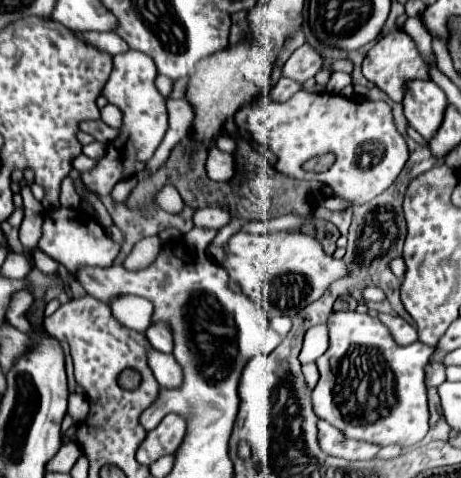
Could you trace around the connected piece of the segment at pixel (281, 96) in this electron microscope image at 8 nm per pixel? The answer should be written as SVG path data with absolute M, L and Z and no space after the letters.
M280 77L280 81L270 89L268 99L274 101L274 103L282 103L282 101L290 99L290 97L292 97L296 91L300 91L300 89L302 89L300 83L292 81L292 79L286 79L286 77Z

